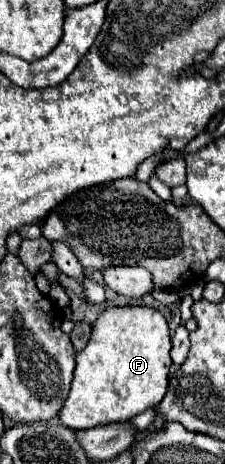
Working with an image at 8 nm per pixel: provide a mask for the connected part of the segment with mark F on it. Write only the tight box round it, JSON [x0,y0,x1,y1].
[58,306,170,430]

